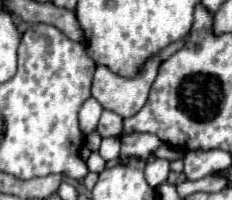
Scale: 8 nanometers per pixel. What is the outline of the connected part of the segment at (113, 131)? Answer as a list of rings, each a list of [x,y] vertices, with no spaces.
[[[102,111],[100,123],[98,123],[98,131],[102,137],[120,137],[122,135],[122,117],[116,115],[114,111]]]

